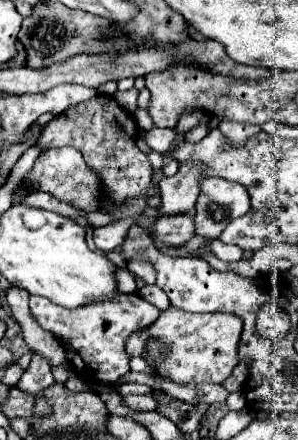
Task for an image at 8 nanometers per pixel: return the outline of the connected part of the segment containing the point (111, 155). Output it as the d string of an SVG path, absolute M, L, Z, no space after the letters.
M95 96L87 102L79 102L75 106L69 106L65 112L57 114L43 130L37 140L37 146L41 150L57 148L57 146L73 146L77 148L87 166L99 176L101 180L101 200L99 210L113 212L131 200L145 196L151 190L151 164L147 156L137 148L137 122L133 120L133 114L123 110L111 96Z

